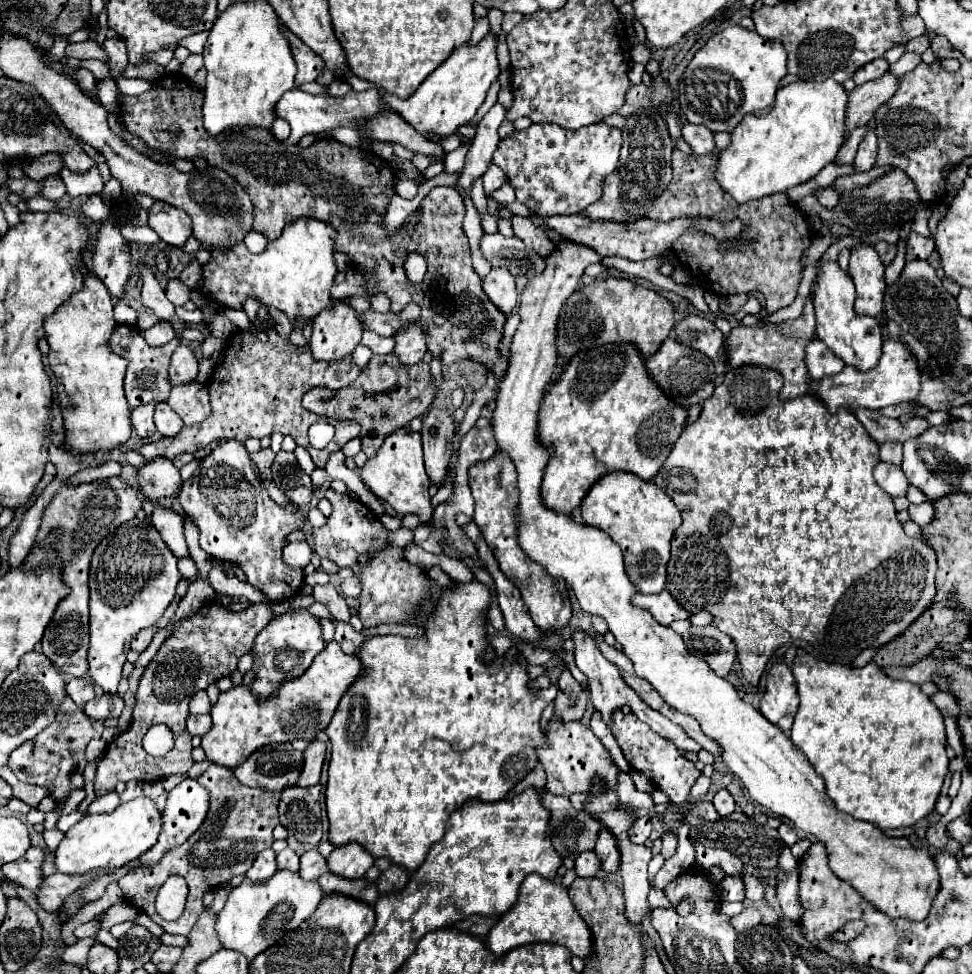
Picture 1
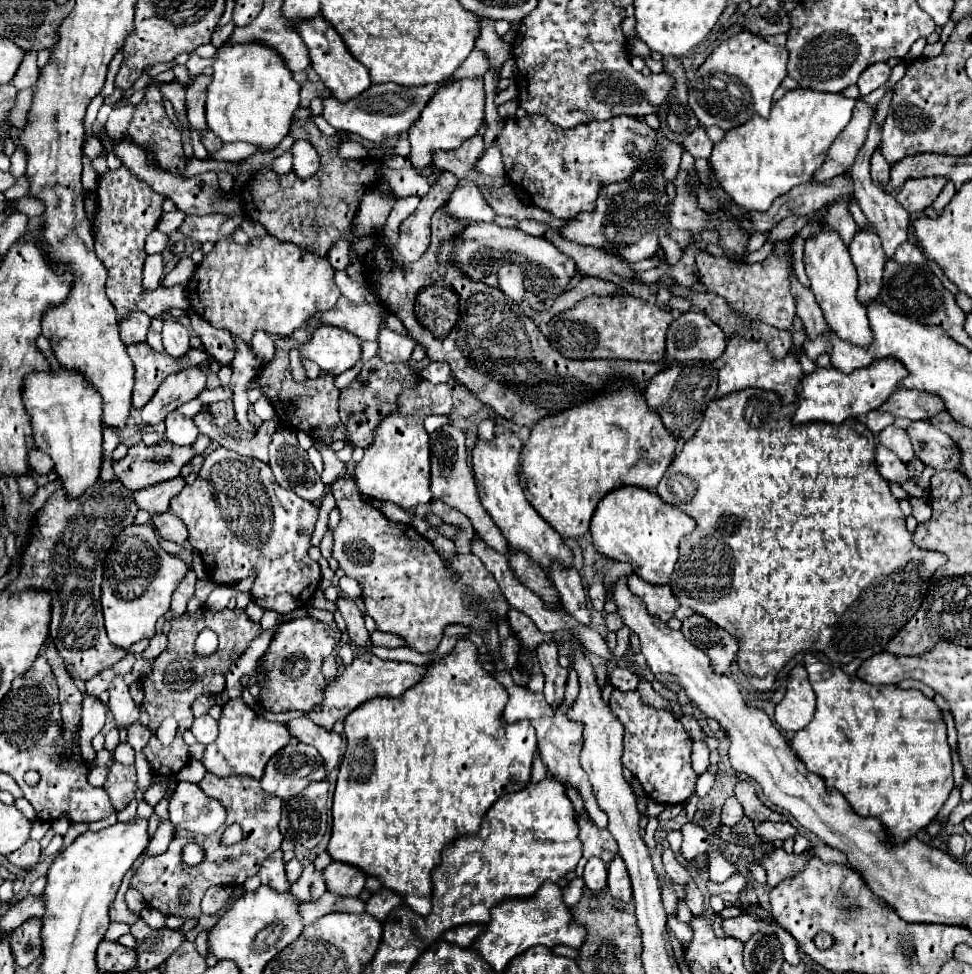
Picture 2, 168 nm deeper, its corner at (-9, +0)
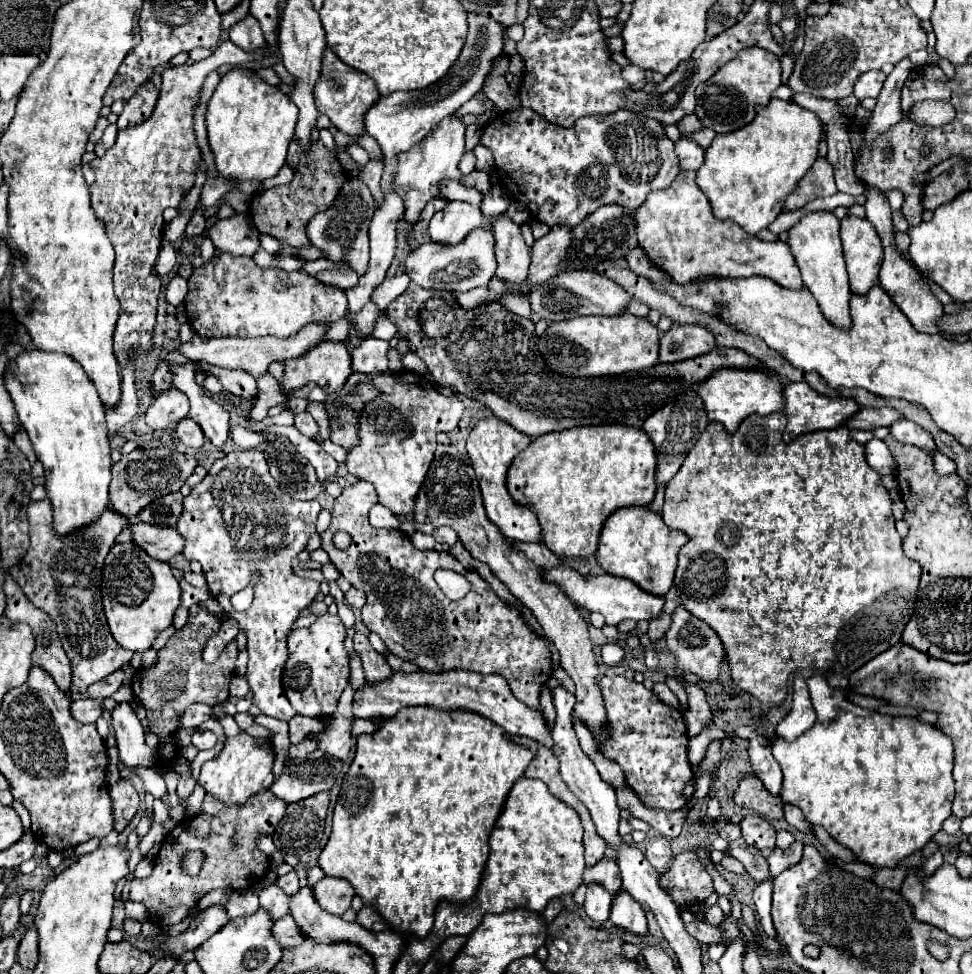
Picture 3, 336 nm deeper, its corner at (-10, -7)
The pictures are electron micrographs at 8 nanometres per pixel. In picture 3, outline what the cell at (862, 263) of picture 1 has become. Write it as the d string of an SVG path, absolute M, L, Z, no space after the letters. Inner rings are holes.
M847 216L841 220L841 240L851 292L855 296L865 296L877 284L883 262L883 244L879 234L871 222Z

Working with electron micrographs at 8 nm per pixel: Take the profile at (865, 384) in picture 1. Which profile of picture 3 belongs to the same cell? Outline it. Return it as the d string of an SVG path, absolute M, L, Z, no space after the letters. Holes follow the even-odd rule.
M791 382L785 386L783 390L785 394L785 414L787 414L787 428L783 432L783 440L789 442L799 434L807 434L807 432L815 432L815 430L833 430L837 426L843 424L843 420L849 420L851 416L855 416L855 412L859 412L859 404L855 404L855 400L851 398L841 398L841 396L825 396L815 392L807 382Z

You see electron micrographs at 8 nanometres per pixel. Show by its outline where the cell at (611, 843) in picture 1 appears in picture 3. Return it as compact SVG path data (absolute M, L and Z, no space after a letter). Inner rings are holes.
M623 888L613 896L609 918L613 920L615 926L631 930L633 934L647 934L647 920L645 920L643 906L633 896L627 896Z

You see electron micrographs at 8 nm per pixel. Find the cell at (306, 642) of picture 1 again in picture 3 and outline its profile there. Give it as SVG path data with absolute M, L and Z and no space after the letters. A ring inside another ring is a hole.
M323 614L309 628L291 630L287 636L289 658L283 670L285 696L297 714L309 718L331 716L343 688L349 684L349 656L345 652L345 626L339 616Z

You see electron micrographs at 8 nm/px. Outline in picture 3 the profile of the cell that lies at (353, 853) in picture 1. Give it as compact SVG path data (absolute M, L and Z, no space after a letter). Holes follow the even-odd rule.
M325 876L321 882L317 882L313 886L313 892L315 892L317 902L335 916L343 916L355 896L355 892L347 880L329 878L329 876Z

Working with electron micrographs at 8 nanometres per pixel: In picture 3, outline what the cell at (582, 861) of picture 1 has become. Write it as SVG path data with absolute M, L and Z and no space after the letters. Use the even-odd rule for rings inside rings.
M587 884L587 898L585 898L585 912L589 918L597 920L597 922L605 922L609 918L609 910L611 910L611 892L605 890L601 884Z

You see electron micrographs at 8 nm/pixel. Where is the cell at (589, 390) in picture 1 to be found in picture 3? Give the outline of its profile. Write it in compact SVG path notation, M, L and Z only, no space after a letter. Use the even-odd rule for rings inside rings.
M621 424L583 426L563 432L549 432L529 444L517 454L509 472L507 488L513 500L527 506L539 518L545 546L557 556L591 556L597 550L599 532L607 516L623 506L649 506L655 498L655 448L641 428L627 428Z

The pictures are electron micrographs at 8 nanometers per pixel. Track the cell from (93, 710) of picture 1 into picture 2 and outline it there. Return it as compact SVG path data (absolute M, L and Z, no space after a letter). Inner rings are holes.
M86 695L82 701L82 723L80 723L79 743L83 759L91 763L96 751L92 746L92 739L96 733L102 731L104 719L106 719L106 705L98 697Z

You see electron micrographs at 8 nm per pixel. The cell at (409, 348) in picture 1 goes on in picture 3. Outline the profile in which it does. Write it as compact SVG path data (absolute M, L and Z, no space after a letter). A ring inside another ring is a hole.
M365 338L359 348L351 350L353 370L363 374L385 374L389 372L389 342L379 338Z

